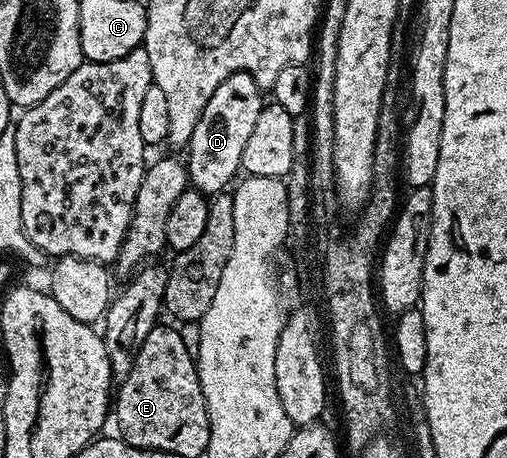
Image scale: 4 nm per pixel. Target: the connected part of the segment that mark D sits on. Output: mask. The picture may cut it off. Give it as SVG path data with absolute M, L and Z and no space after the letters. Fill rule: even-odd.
M247 70L233 72L233 76L221 80L217 92L209 96L209 104L205 104L205 112L201 112L197 128L193 128L191 145L185 150L187 177L194 189L214 196L224 193L236 181L235 173L240 173L243 165L241 152L257 125L257 116L261 116L265 105L263 98L264 91Z

